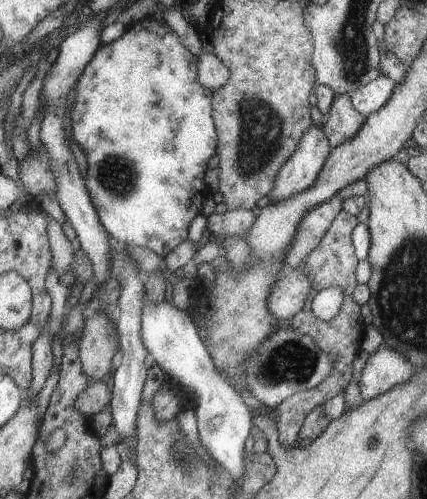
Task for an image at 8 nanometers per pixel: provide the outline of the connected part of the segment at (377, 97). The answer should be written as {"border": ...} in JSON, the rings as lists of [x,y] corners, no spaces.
{"border":[[[382,74],[354,93],[353,105],[362,115],[371,116],[372,113],[379,112],[389,103],[397,85],[392,78]]]}

